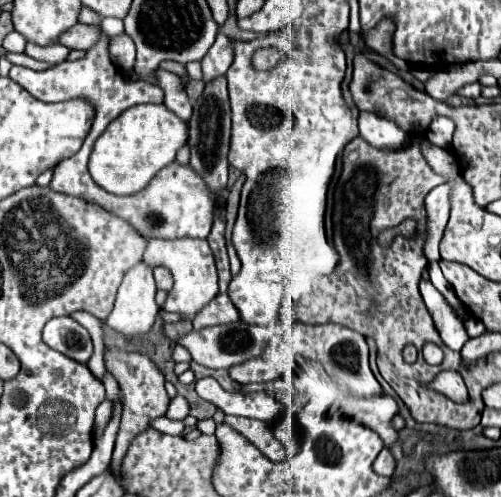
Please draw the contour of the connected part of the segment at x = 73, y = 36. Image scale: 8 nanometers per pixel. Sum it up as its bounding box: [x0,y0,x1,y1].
[59,24,101,50]

